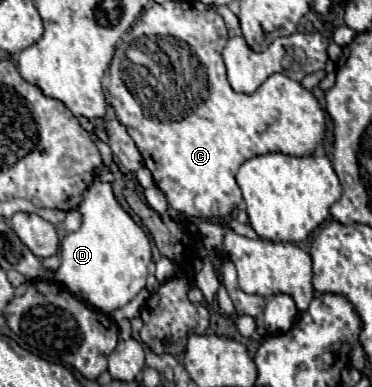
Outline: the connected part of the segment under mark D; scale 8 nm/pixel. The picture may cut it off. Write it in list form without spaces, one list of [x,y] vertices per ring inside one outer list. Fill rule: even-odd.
[[[91,183],[81,195],[77,211],[81,213],[83,223],[79,231],[67,233],[61,241],[61,267],[55,271],[55,279],[81,303],[109,313],[129,303],[145,289],[151,243],[145,231],[117,203],[109,183]]]

